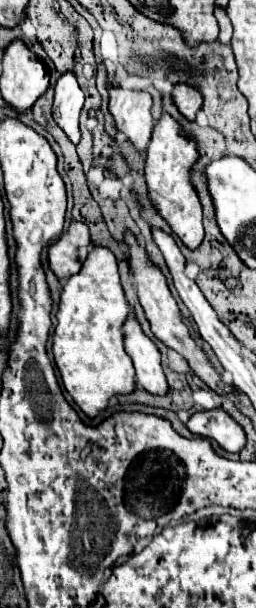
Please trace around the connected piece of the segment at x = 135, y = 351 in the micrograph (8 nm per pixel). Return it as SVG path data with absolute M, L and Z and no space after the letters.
M134 314L128 316L124 334L126 334L126 352L132 358L138 386L150 394L164 396L168 392L168 384L160 364L160 352L156 344L142 332Z

